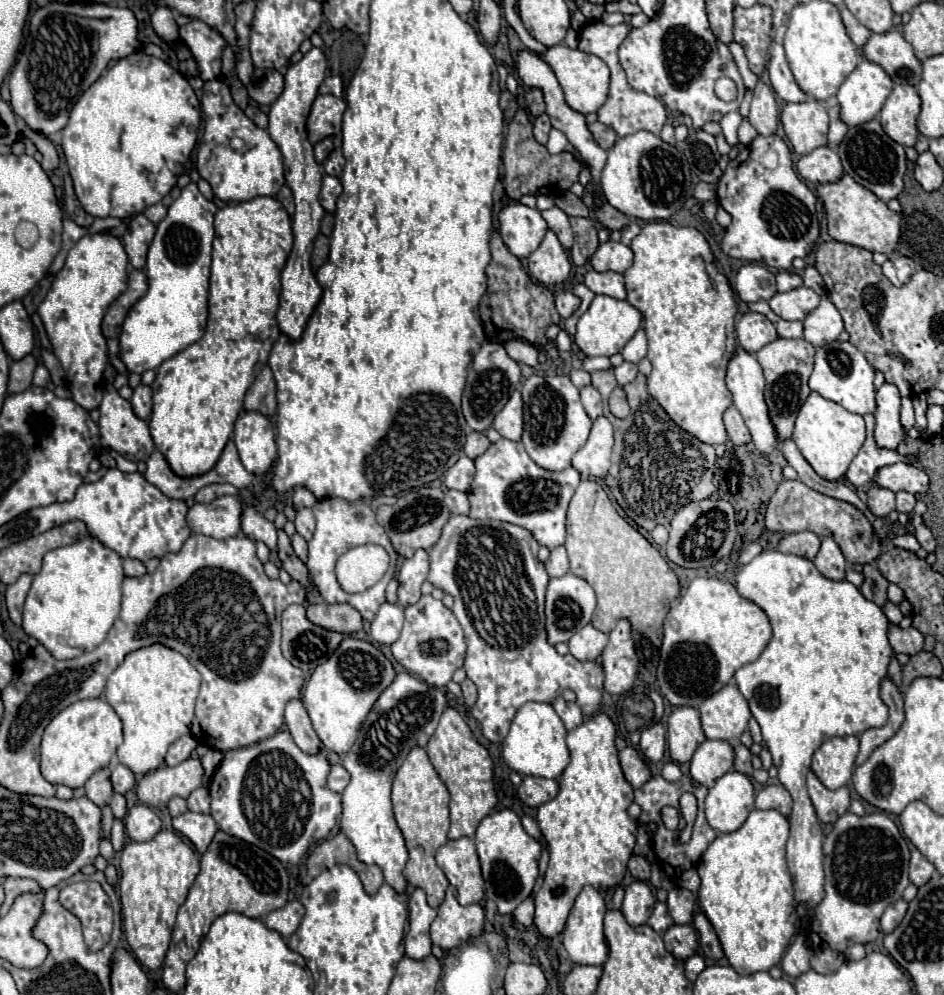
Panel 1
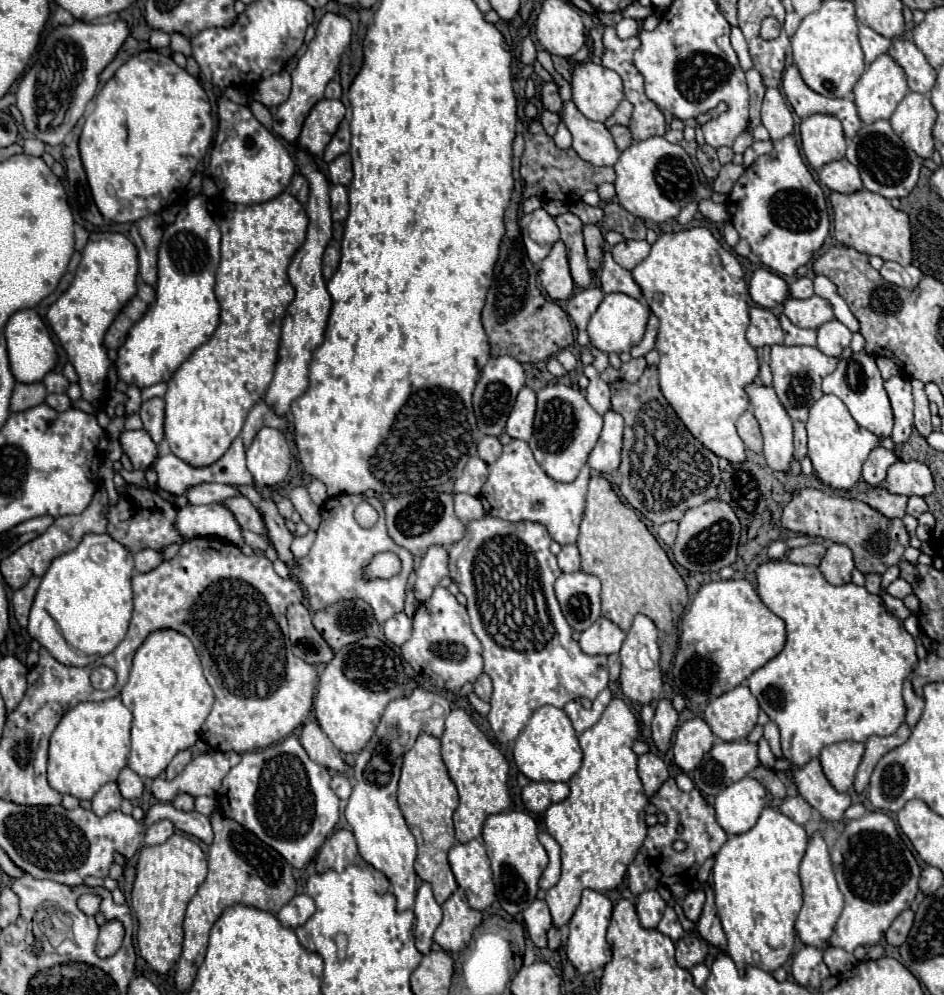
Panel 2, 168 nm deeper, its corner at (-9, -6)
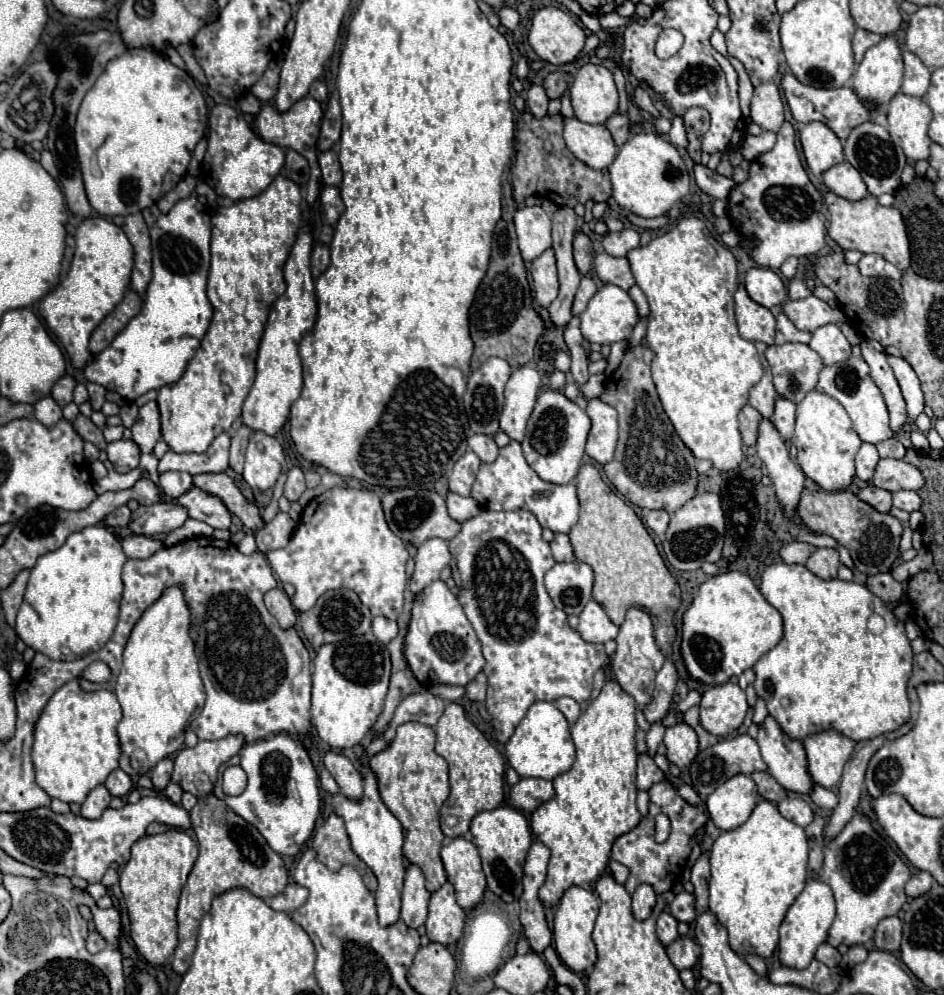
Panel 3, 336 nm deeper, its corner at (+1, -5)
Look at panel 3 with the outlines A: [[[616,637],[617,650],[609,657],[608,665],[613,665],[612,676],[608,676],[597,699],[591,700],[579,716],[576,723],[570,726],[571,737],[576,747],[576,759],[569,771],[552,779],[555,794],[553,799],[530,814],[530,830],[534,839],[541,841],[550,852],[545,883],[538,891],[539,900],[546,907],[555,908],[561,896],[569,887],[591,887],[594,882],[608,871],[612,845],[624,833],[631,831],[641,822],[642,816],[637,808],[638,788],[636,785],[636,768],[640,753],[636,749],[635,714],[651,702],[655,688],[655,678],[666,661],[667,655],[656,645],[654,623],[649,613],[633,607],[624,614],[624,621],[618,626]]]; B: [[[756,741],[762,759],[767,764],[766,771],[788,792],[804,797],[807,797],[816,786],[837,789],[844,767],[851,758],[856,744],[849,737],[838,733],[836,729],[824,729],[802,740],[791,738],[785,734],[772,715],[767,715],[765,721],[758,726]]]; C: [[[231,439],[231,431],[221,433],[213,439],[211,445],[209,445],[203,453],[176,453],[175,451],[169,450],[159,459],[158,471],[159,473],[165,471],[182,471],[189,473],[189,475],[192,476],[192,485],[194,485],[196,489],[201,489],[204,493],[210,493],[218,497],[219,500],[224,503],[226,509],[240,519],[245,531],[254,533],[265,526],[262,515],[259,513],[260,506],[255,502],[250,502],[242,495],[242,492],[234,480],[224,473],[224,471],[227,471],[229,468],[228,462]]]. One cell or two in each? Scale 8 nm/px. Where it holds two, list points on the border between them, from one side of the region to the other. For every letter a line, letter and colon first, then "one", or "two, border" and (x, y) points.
A: two, border (613, 676), (632, 698), (638, 709)
B: two, border (802, 740), (806, 757), (806, 771), (816, 785)
C: two, border (223, 472), (199, 472), (191, 475)

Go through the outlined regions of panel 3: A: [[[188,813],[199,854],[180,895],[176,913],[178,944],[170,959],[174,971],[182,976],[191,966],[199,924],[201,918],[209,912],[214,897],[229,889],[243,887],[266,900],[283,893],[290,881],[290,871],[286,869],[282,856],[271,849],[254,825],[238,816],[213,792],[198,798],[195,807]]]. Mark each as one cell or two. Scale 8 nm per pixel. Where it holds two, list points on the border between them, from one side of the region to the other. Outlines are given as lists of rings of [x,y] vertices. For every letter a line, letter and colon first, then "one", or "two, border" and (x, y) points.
A: one

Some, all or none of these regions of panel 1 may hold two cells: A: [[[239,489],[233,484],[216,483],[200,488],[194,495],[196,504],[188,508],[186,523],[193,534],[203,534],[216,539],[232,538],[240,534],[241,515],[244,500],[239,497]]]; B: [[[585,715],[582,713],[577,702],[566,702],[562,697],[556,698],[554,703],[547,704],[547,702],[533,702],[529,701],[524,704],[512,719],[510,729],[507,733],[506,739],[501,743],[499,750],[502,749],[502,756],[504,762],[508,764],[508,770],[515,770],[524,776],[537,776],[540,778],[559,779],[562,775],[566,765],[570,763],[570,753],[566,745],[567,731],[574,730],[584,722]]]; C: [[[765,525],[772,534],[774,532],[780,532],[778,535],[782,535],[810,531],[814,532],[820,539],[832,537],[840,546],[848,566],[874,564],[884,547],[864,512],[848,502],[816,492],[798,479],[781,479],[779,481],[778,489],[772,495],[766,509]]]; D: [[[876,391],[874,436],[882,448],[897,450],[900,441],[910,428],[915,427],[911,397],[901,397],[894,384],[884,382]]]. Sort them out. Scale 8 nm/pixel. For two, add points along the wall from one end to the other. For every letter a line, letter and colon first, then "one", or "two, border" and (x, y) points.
A: two, border (237, 496), (235, 494), (221, 494), (218, 497), (214, 497), (208, 503), (196, 503)
B: two, border (552, 703), (553, 710), (567, 730)
C: one
D: two, border (901, 397), (900, 422), (905, 431)

